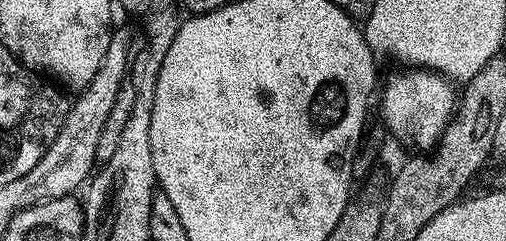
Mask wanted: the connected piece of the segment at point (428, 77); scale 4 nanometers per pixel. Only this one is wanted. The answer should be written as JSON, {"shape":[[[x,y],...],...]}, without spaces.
{"shape":[[[394,68],[380,86],[382,113],[380,118],[387,131],[402,142],[419,146],[419,151],[429,152],[438,145],[446,126],[456,113],[455,83],[434,70],[421,68]]]}

